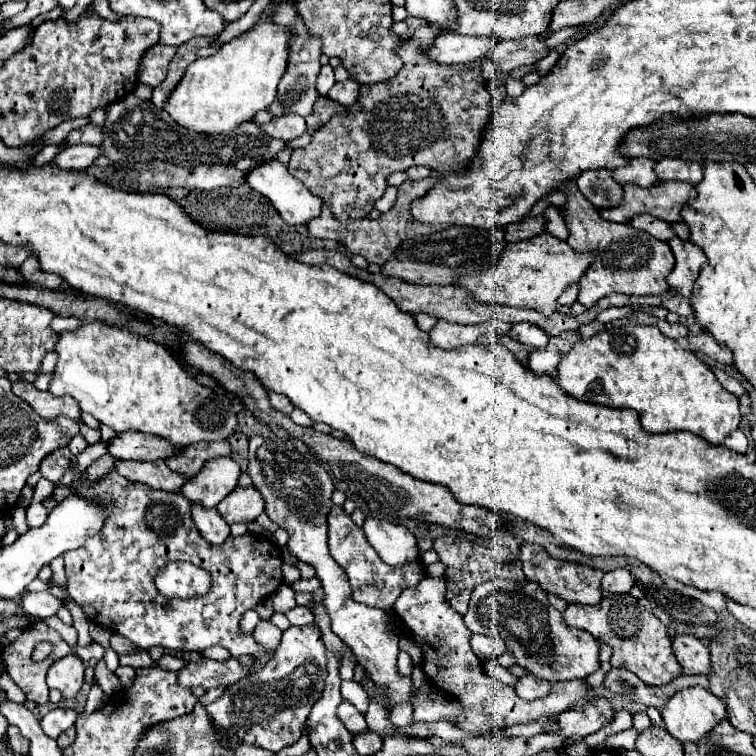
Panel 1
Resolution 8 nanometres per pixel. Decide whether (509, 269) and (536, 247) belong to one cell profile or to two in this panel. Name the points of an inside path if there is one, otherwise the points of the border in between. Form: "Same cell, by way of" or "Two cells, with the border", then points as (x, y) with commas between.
Same cell, by way of (523, 256)

